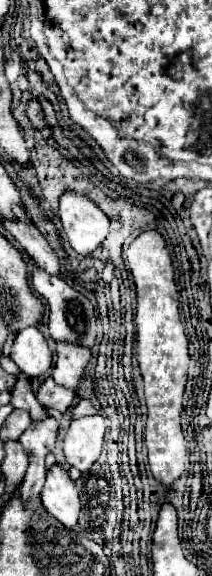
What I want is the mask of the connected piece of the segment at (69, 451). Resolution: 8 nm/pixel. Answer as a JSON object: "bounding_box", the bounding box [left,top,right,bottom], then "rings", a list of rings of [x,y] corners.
{"bounding_box":[63,413,105,473],"rings":[[[97,413],[91,417],[71,421],[63,439],[63,453],[71,467],[87,473],[99,459],[105,437],[105,419]]]}

